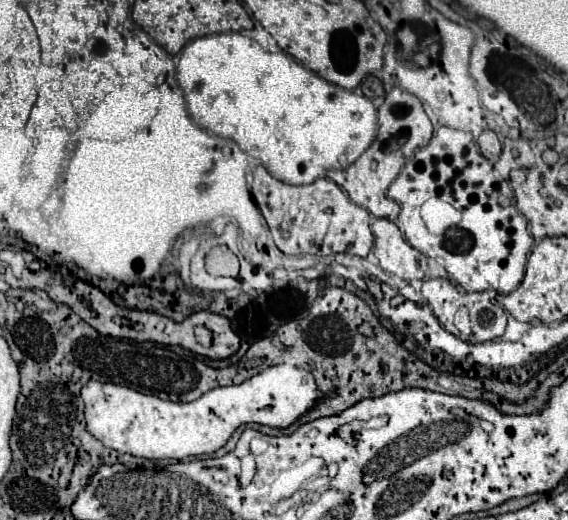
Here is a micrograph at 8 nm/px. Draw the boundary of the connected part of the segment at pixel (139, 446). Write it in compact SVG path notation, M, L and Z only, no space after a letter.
M268 367L260 375L230 387L216 387L190 403L162 401L114 383L88 381L82 387L86 431L106 447L146 459L188 459L224 447L230 435L246 423L286 429L322 399L312 373L292 367Z

